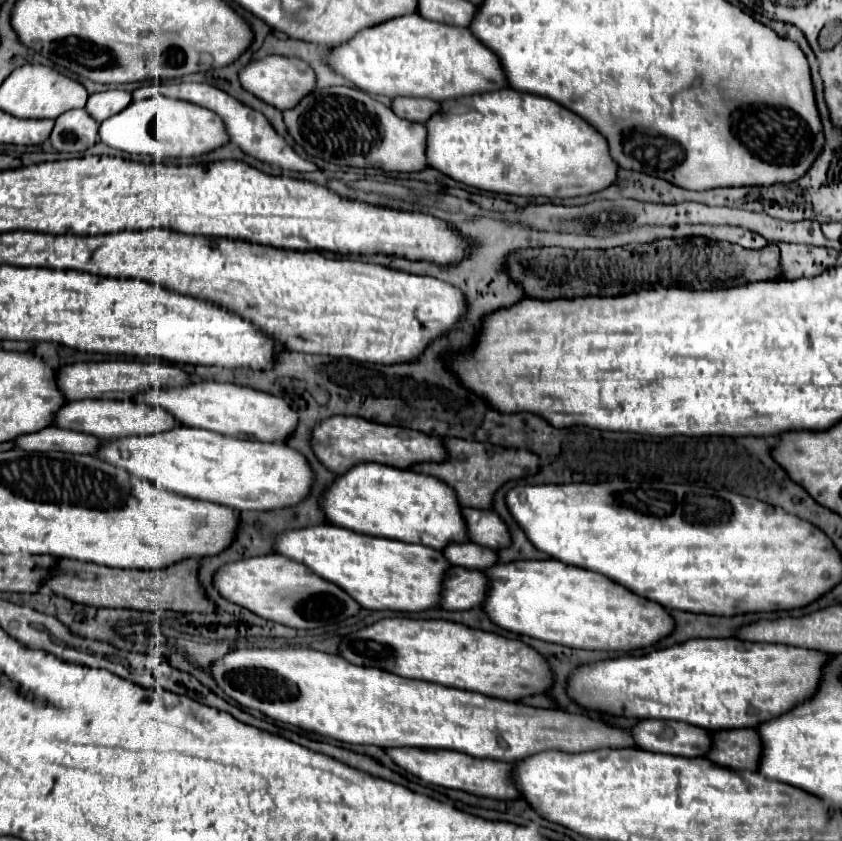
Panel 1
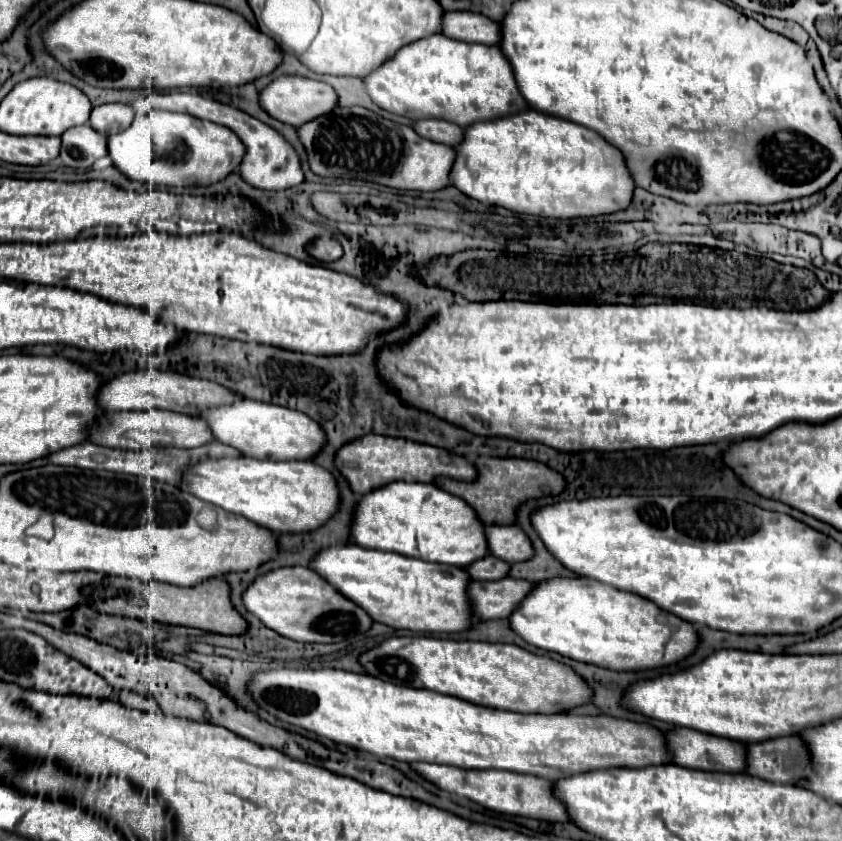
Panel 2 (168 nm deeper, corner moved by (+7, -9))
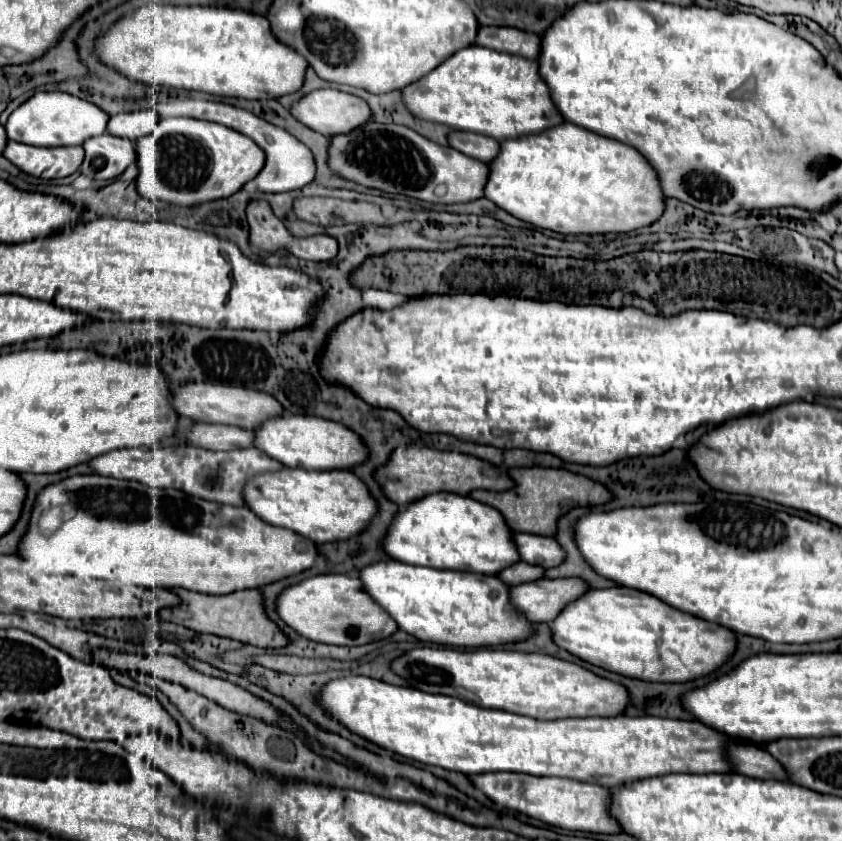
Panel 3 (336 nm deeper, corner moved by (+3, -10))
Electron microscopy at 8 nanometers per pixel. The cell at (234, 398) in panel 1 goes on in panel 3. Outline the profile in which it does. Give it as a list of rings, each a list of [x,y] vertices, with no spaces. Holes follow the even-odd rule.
[[[283,415],[275,419],[267,419],[255,431],[255,447],[281,461],[285,467],[301,467],[301,469],[351,469],[367,461],[369,451],[363,447],[363,439],[355,435],[355,431],[343,427],[341,423],[319,419],[319,417],[303,417],[303,415]]]

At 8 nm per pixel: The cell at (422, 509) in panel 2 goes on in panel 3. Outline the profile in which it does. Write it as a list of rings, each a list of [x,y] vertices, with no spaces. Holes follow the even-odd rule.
[[[455,493],[427,495],[401,509],[383,539],[383,549],[401,563],[419,563],[423,567],[455,567],[455,571],[475,571],[497,575],[503,567],[521,561],[511,543],[513,531],[505,525],[503,515],[471,497]]]

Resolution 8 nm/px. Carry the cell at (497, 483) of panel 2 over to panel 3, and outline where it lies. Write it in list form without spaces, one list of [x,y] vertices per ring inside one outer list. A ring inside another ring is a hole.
[[[531,467],[531,469],[513,469],[511,477],[517,483],[515,489],[509,489],[503,493],[473,491],[471,497],[499,509],[507,525],[515,533],[535,533],[535,535],[551,537],[557,531],[557,519],[569,509],[581,507],[581,505],[603,505],[613,499],[613,495],[601,483],[595,483],[595,495],[593,495],[593,481],[585,475],[577,475],[571,471],[563,471],[563,479],[561,479],[561,469]]]

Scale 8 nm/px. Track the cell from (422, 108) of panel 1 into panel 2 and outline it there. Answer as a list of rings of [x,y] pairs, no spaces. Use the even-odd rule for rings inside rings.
[[[425,118],[425,120],[417,120],[413,124],[415,132],[427,140],[439,140],[441,144],[447,146],[455,146],[461,142],[463,138],[463,128],[457,124],[451,124],[447,120],[437,120],[437,118]]]

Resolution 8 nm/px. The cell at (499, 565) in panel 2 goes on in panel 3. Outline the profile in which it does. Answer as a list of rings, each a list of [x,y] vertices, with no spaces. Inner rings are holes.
[[[521,561],[499,573],[499,579],[503,579],[511,587],[515,587],[519,583],[531,583],[531,581],[537,581],[541,577],[545,577],[545,569],[531,567],[529,563],[521,563]]]

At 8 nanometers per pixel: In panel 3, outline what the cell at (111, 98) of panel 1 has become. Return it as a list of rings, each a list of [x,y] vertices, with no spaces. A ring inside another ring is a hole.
[[[155,109],[147,111],[135,111],[135,113],[121,113],[113,115],[109,119],[107,131],[115,137],[125,137],[131,141],[137,141],[143,135],[149,135],[155,129],[155,123],[159,121],[159,115]]]

